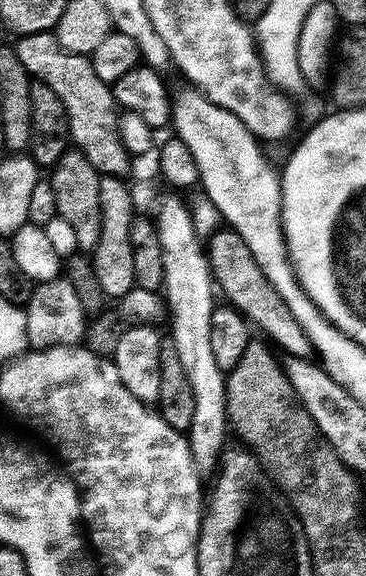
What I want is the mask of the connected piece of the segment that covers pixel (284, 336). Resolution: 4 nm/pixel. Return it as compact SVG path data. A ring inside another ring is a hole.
M232 228L219 230L211 239L205 242L205 253L207 264L214 285L221 291L228 303L235 308L246 319L254 329L259 329L280 351L281 349L291 358L306 359L312 353L309 340L297 320L293 320L293 312L277 296L277 288L273 288L271 278L258 266L249 245ZM255 326L256 328L255 328ZM279 346L280 347L279 347ZM308 354L308 355L307 355Z

